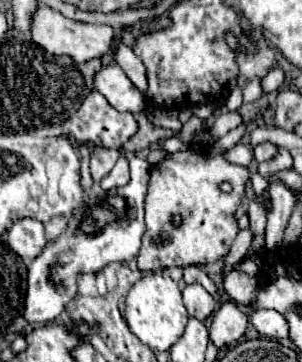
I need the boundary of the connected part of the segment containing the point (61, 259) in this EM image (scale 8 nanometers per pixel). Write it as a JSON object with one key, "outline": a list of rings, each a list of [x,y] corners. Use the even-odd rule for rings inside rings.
{"outline":[[[130,157],[130,183],[118,189],[110,191],[100,191],[98,195],[90,197],[84,207],[70,219],[68,229],[58,237],[56,243],[48,243],[44,251],[30,263],[28,267],[28,289],[26,289],[26,301],[24,301],[24,317],[28,323],[50,323],[58,319],[66,305],[76,297],[76,277],[82,271],[92,271],[98,273],[104,265],[116,261],[116,263],[128,263],[138,255],[140,241],[144,237],[144,197],[148,191],[148,181],[150,181],[150,163],[140,157]]]}

